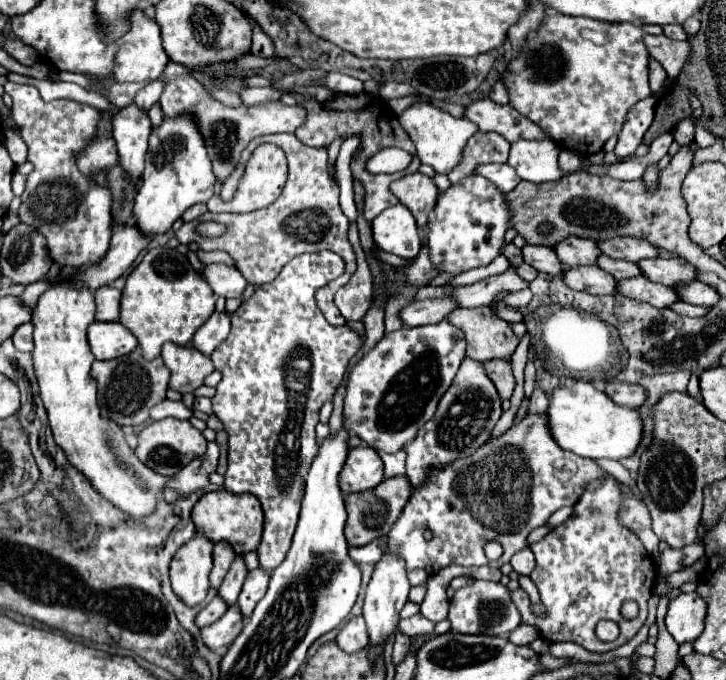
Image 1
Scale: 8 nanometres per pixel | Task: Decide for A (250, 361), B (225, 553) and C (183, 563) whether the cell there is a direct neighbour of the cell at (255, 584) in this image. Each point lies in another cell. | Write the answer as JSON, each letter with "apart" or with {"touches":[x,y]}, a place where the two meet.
{"A":{"touches":[263,570]},"B":"apart","C":"apart"}

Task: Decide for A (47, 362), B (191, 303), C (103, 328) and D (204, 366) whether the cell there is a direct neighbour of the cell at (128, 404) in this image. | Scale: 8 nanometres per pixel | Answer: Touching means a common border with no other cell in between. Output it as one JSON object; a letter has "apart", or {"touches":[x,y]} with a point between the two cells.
{"A":{"touches":[96,398]},"B":{"touches":[145,358]},"C":{"touches":[116,357]},"D":{"touches":[167,369]}}

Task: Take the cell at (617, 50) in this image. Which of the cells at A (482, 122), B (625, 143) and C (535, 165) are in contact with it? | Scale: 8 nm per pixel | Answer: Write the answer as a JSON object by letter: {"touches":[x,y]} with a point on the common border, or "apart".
{"A":{"touches":[531,120]},"B":{"touches":[628,111]},"C":{"touches":[555,143]}}

